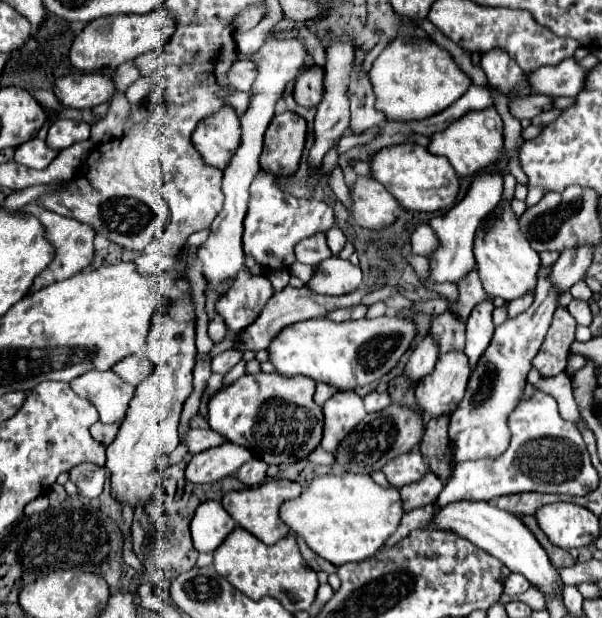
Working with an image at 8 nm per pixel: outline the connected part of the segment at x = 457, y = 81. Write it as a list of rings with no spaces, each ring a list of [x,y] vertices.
[[[393,39],[381,55],[373,61],[371,83],[377,97],[377,109],[387,115],[387,119],[423,119],[447,109],[455,103],[471,85],[467,73],[453,61],[451,53],[441,49],[431,39]]]

